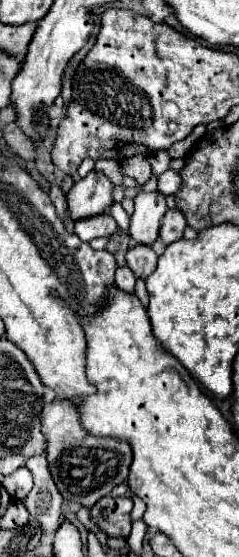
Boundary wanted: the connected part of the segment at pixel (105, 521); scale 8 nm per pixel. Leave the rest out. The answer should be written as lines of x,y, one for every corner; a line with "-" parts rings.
105,496
91,508
91,520
107,534
107,538
127,538
131,532
131,508
133,500
129,496

